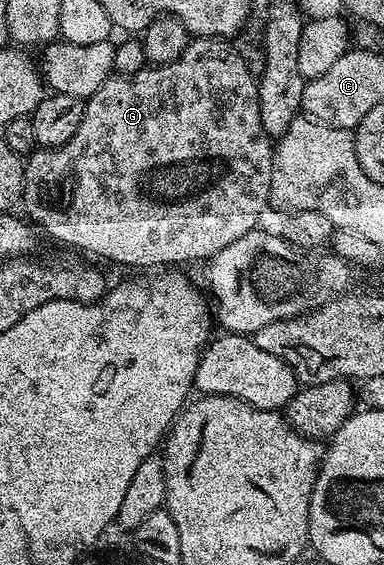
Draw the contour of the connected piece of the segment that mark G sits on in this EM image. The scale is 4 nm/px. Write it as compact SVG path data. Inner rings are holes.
M201 36L192 39L187 49L176 61L158 66L146 66L131 75L112 74L100 86L93 95L87 97L85 101L85 114L81 118L81 126L77 126L77 134L73 134L73 138L69 138L69 142L65 142L60 148L39 148L30 153L26 157L23 165L23 198L22 207L27 207L26 215L40 229L44 228L49 235L55 240L60 240L63 244L68 244L71 248L80 248L83 252L92 252L95 256L100 256L103 260L112 260L115 264L124 264L127 268L159 268L162 264L187 264L190 260L210 261L212 256L216 256L221 250L225 250L225 246L229 246L232 242L237 242L237 238L245 238L245 234L256 231L260 227L259 219L263 216L263 211L268 211L269 201L271 199L271 169L273 167L273 140L268 136L267 131L261 126L261 110L259 109L259 85L257 83L256 73L251 73L251 68L230 48L228 41L223 38L214 36Z

